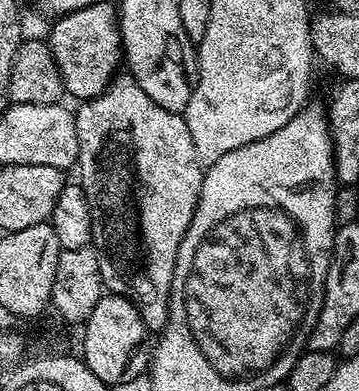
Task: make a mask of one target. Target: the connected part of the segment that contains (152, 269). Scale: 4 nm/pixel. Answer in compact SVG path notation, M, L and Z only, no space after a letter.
M131 74L114 76L102 96L84 101L78 108L81 109L75 112L79 134L76 167L81 168L79 183L87 194L87 206L91 206L92 247L99 254L102 285L112 295L127 298L139 310L139 318L143 318L150 333L160 333L169 321L169 291L179 242L183 242L183 234L191 226L201 193L203 165L197 157L195 142L191 142L191 130L187 130L182 113L163 110L151 102Z

